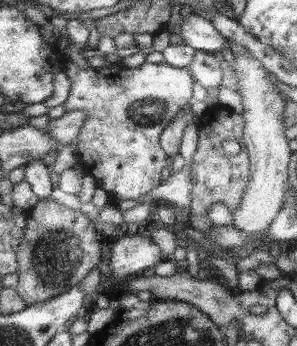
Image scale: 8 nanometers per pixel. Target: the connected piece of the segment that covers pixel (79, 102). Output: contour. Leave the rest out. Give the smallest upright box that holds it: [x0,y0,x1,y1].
[65,61,195,200]

